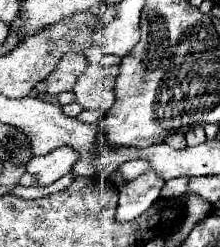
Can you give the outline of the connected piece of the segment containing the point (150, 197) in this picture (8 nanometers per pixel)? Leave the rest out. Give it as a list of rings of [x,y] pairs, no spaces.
[[[148,169],[134,181],[128,181],[120,189],[120,203],[116,209],[116,219],[120,223],[138,219],[154,201],[160,199],[162,185],[164,185],[164,179],[154,169]]]

